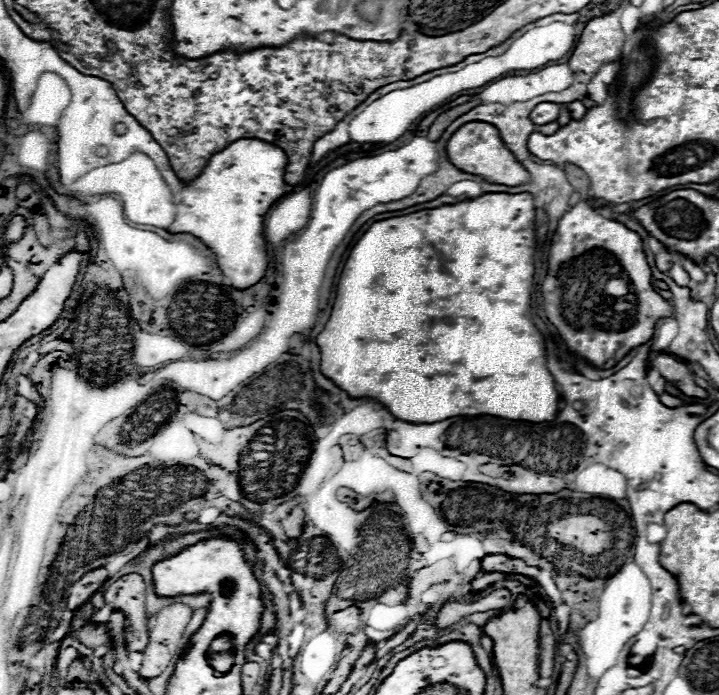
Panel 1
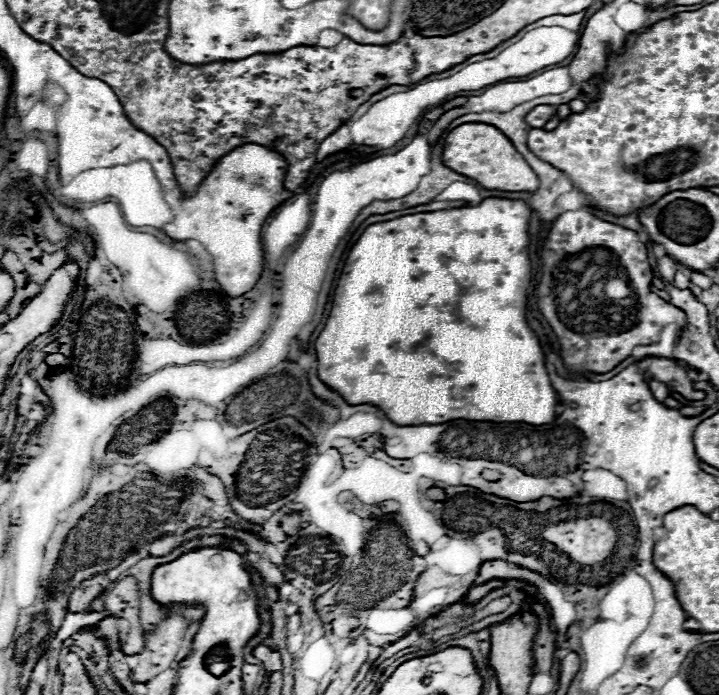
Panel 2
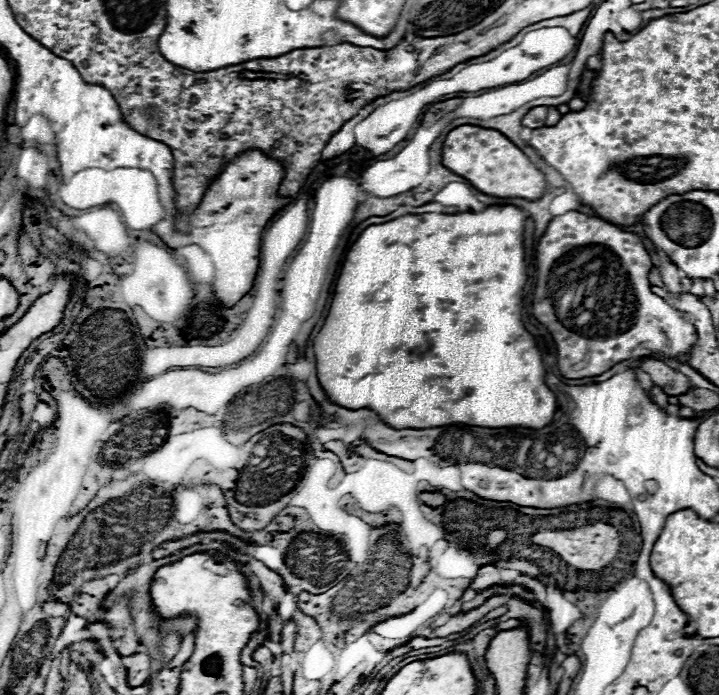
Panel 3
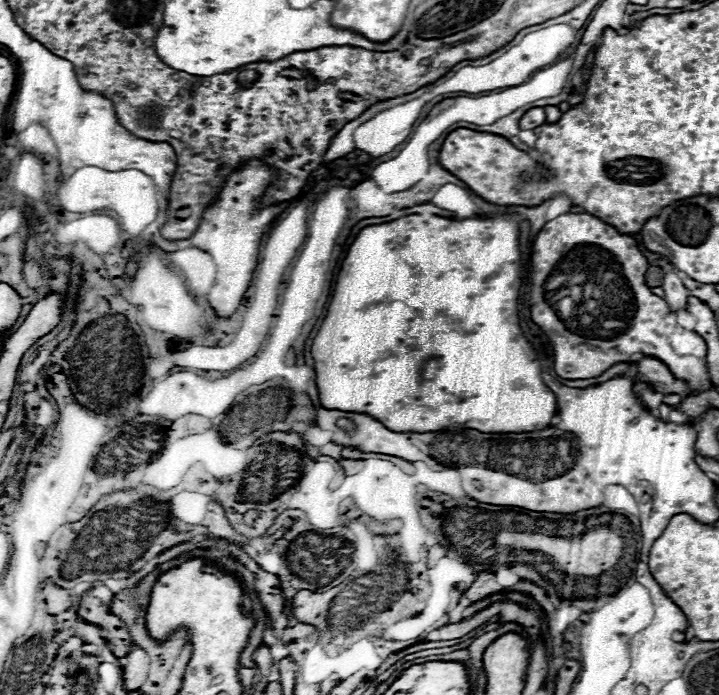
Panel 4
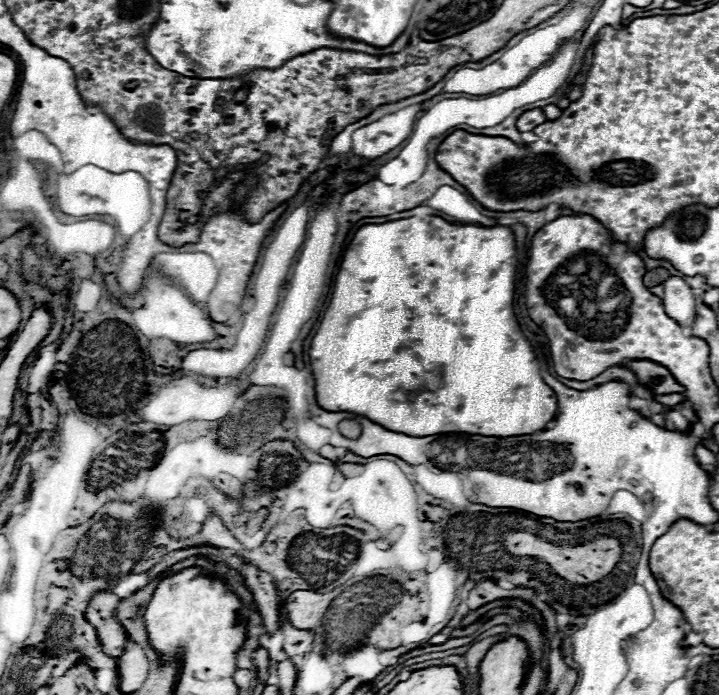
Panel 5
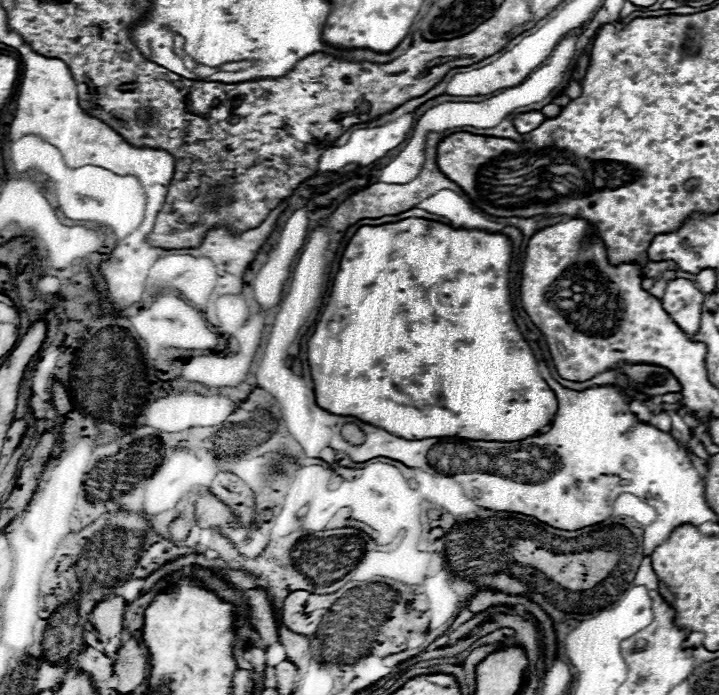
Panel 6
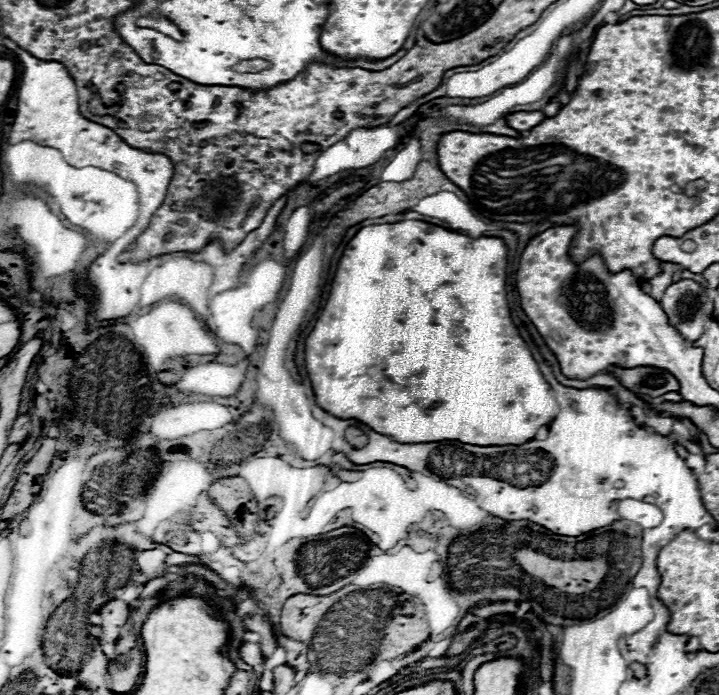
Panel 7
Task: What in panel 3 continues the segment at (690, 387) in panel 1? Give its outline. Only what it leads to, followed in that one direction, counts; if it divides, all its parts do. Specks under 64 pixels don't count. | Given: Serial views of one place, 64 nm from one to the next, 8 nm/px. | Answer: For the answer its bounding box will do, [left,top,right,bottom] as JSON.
[640,358,690,396]

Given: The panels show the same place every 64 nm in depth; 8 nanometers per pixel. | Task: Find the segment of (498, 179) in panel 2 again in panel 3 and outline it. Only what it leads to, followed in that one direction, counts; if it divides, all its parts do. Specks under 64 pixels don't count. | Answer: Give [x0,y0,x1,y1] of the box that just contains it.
[442,126,546,200]

